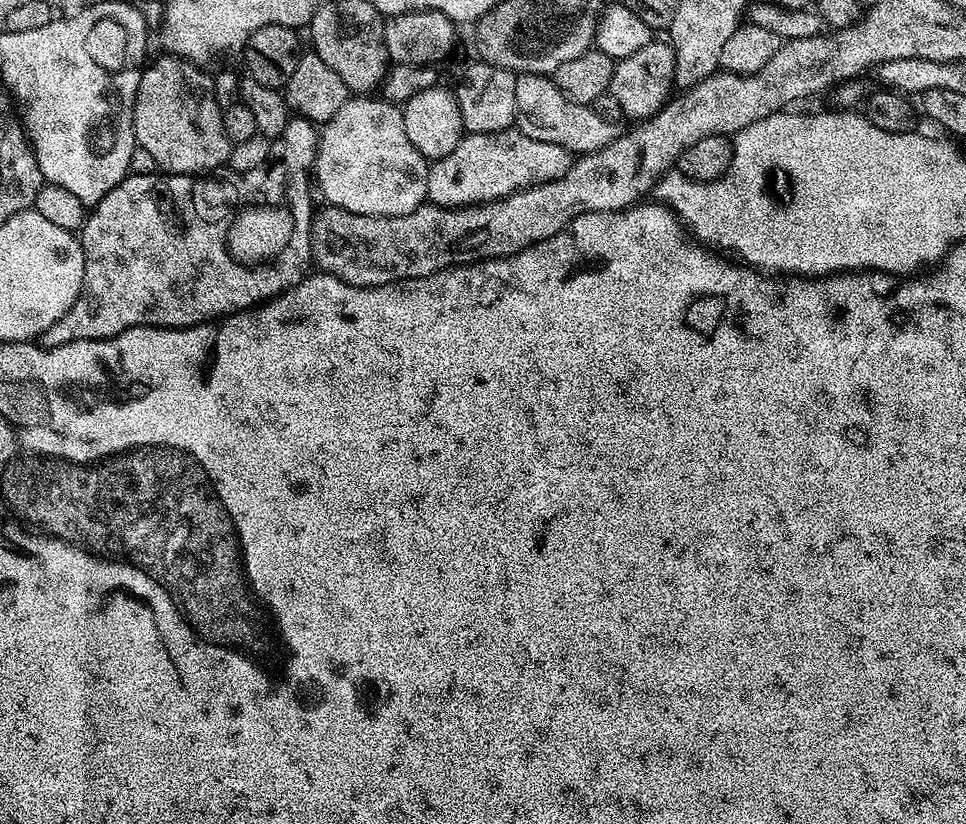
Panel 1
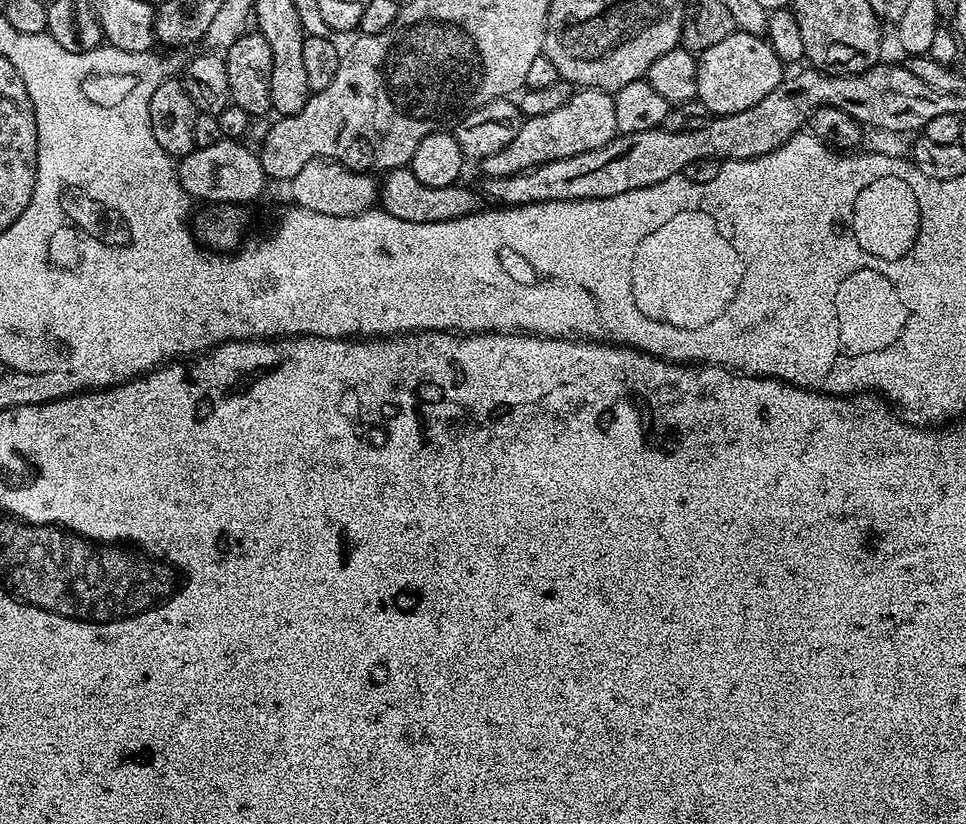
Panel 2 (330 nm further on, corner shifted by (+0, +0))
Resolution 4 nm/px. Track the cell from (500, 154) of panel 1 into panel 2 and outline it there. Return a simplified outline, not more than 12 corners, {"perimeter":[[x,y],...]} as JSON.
{"perimeter":[[580,90],[527,117],[484,176],[513,176],[606,146],[617,135],[606,92]]}

